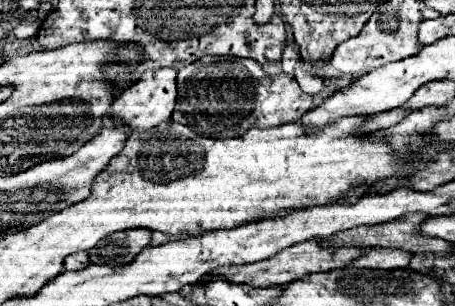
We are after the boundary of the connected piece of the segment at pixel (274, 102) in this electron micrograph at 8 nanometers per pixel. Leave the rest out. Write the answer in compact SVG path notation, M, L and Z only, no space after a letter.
M203 56L183 66L177 74L177 94L173 122L189 124L199 136L213 138L241 136L251 126L271 128L297 122L301 114L313 108L313 96L301 92L295 78L287 74L269 76L255 60L231 56Z

